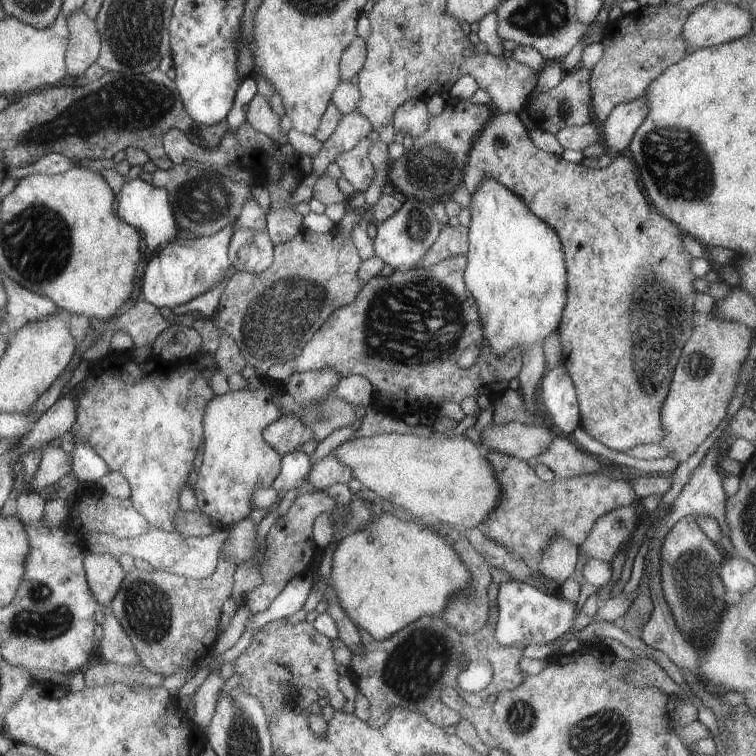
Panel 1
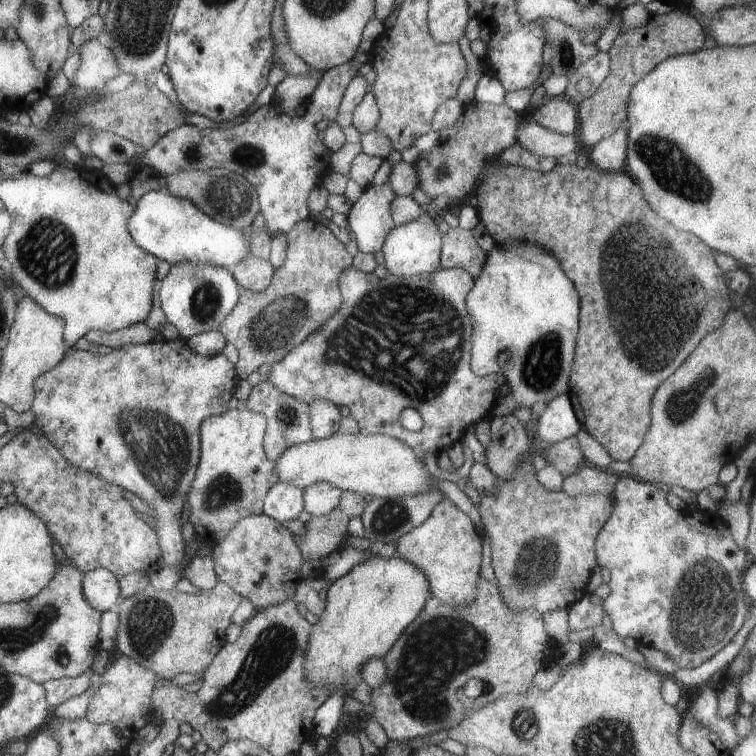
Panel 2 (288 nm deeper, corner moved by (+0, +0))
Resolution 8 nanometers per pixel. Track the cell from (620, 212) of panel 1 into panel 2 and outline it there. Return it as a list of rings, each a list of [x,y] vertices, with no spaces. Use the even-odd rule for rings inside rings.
[[[491,164],[485,170],[485,176],[483,176],[481,184],[475,188],[473,196],[477,196],[477,208],[475,208],[477,216],[481,218],[489,236],[493,238],[495,248],[513,248],[519,244],[535,244],[537,248],[547,250],[559,262],[559,266],[563,268],[567,278],[573,282],[575,290],[579,294],[579,332],[577,332],[577,342],[575,342],[575,358],[573,358],[573,368],[569,374],[569,392],[567,394],[569,394],[573,412],[577,416],[577,422],[583,426],[583,430],[587,430],[593,436],[593,440],[599,442],[613,460],[629,462],[635,456],[637,448],[643,444],[643,438],[651,426],[649,412],[651,412],[651,398],[653,398],[651,394],[655,392],[655,388],[677,370],[677,366],[689,356],[691,350],[695,350],[703,342],[703,338],[707,334],[717,332],[723,326],[727,312],[733,308],[729,302],[729,296],[733,294],[733,290],[727,286],[725,272],[715,262],[715,250],[709,248],[699,238],[695,238],[693,234],[677,232],[673,228],[673,224],[661,220],[655,212],[651,212],[645,198],[641,198],[639,186],[629,178],[627,172],[601,172],[595,166],[577,168],[573,164],[573,166],[555,166],[553,170],[543,174],[543,172],[533,172],[527,168],[513,168],[513,166],[497,170],[497,166]]]

